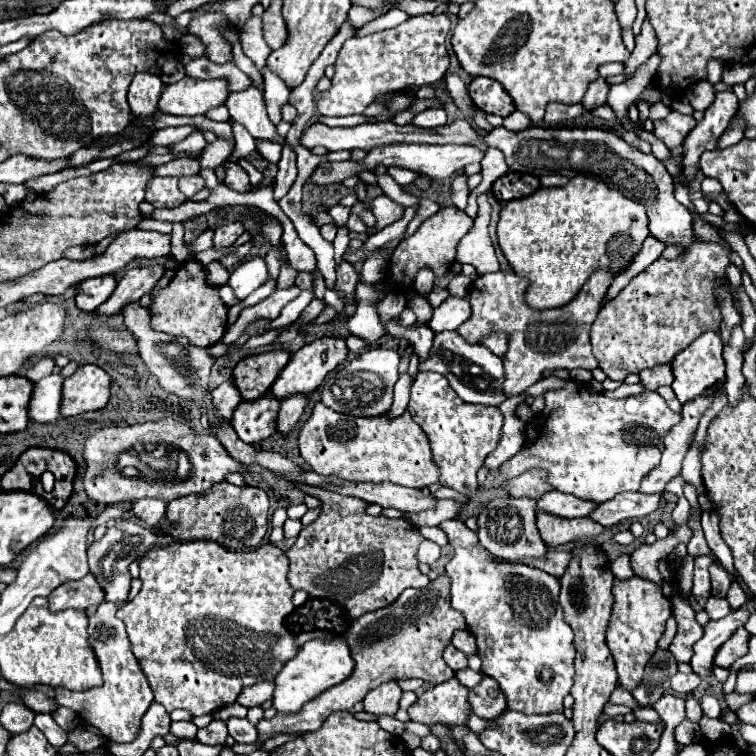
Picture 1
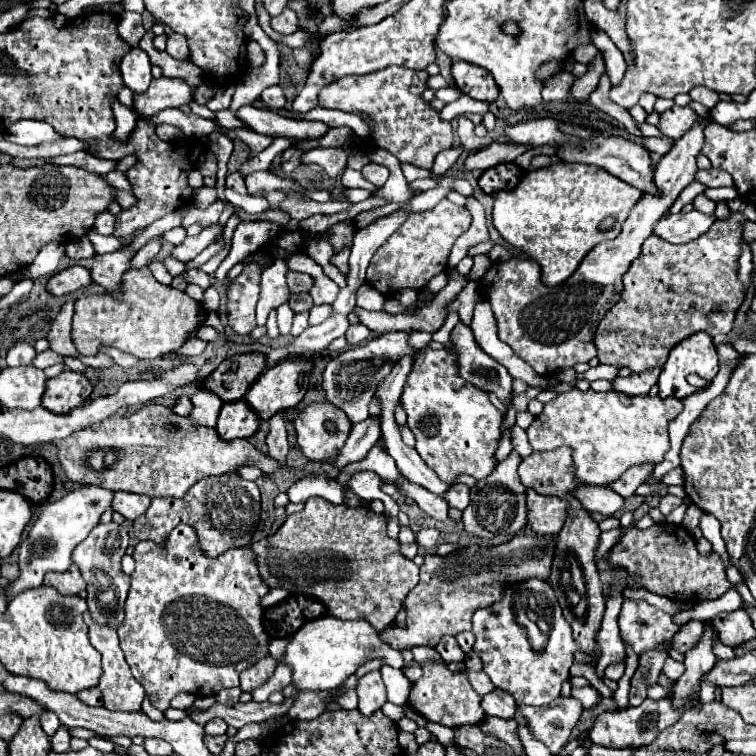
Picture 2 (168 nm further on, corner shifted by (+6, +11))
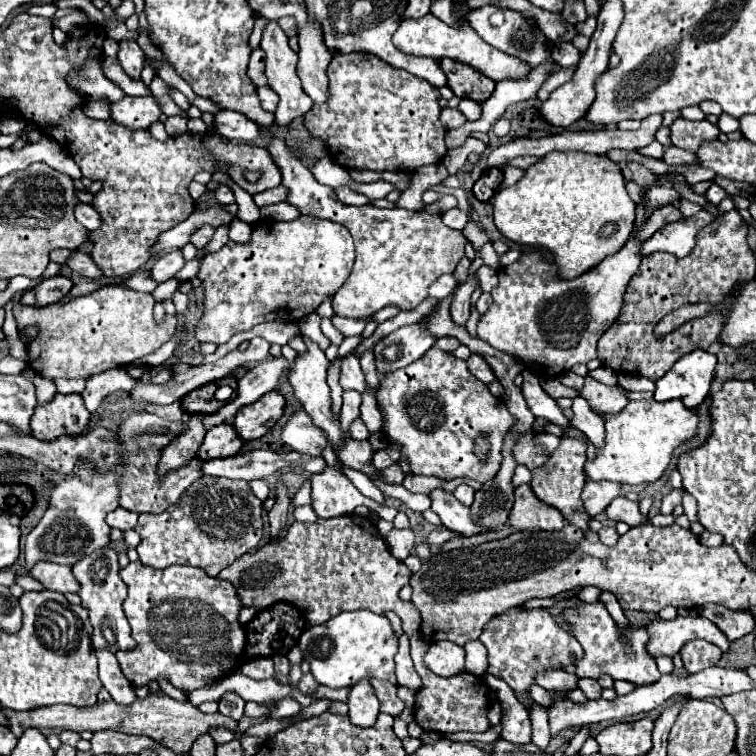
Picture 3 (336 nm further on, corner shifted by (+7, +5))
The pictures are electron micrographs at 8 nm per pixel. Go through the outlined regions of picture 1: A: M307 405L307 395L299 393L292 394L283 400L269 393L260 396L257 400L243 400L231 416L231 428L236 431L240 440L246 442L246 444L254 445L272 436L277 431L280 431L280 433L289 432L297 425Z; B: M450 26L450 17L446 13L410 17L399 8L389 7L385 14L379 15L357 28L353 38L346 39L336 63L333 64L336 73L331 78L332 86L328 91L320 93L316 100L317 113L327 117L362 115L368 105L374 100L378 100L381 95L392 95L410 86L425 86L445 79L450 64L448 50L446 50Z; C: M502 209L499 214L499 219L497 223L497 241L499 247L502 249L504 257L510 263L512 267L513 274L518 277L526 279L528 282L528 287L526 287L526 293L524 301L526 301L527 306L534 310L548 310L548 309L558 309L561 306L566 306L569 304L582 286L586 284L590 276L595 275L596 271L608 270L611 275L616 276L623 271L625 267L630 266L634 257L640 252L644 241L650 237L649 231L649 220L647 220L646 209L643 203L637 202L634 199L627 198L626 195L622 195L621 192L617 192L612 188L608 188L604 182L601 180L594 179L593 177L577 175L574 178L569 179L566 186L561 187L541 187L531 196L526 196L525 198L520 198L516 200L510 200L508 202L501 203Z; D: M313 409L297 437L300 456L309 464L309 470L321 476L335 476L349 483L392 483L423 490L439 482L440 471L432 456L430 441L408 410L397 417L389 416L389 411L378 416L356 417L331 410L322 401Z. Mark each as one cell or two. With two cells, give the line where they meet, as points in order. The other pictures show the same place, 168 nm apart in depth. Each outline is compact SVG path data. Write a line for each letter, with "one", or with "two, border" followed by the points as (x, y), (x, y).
A: two, border (281, 400), (276, 418), (277, 430)
B: two, border (410, 17), (394, 27), (382, 29), (362, 37), (354, 37)
C: one
D: one

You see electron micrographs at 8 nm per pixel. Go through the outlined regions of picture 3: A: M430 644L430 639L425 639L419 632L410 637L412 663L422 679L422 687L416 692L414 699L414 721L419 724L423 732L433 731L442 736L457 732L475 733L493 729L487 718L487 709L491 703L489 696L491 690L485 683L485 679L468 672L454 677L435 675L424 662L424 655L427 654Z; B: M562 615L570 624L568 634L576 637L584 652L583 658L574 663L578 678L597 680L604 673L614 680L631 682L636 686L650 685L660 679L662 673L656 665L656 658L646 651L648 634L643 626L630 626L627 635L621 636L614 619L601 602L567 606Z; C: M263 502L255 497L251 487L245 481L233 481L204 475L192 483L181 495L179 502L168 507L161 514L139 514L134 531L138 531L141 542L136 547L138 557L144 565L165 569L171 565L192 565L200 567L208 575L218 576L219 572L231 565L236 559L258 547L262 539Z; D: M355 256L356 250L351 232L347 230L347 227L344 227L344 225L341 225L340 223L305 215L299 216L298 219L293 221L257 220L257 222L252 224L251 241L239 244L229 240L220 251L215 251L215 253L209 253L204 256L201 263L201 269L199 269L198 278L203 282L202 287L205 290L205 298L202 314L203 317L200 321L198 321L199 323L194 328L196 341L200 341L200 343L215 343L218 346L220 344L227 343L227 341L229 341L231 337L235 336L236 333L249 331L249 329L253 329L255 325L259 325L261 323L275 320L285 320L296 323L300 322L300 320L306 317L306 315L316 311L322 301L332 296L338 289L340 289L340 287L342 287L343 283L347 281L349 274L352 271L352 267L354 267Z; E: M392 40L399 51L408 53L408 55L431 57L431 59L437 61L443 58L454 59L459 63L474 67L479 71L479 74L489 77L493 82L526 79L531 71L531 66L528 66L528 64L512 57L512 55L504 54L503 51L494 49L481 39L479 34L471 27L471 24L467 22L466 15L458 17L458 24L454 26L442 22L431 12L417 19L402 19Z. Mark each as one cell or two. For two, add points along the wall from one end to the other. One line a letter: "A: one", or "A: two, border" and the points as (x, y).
A: one
B: one
C: one
D: one
E: one

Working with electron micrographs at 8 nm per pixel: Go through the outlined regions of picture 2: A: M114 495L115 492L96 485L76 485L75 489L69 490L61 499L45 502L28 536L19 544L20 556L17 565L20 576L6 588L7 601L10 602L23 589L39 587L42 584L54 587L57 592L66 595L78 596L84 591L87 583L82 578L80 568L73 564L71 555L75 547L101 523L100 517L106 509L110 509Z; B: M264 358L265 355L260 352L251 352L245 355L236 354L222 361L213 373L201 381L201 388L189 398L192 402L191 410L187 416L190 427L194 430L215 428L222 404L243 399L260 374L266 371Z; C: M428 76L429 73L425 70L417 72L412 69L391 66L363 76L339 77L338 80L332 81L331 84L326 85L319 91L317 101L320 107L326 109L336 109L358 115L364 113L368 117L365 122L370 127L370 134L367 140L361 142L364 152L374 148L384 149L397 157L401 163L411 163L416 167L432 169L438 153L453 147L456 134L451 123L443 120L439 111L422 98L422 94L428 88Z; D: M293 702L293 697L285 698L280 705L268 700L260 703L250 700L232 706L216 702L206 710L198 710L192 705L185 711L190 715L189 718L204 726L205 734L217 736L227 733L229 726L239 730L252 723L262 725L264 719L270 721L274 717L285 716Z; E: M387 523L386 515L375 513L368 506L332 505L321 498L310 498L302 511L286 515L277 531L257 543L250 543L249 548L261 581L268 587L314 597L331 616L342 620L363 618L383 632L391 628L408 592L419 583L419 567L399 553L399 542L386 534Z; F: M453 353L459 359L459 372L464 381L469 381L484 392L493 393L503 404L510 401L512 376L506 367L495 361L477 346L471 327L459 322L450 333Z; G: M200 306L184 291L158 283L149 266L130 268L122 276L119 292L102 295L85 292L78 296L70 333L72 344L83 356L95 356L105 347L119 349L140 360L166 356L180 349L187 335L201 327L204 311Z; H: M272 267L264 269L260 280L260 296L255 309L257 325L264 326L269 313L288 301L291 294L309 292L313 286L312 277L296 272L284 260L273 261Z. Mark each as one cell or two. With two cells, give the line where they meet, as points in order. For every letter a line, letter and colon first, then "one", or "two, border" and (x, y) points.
A: two, border (72, 564), (61, 571), (50, 571), (43, 578), (43, 583)
B: two, border (200, 388), (216, 395), (223, 402)
C: one
D: two, border (204, 726), (211, 718), (216, 717), (222, 719), (228, 726)
E: one
F: one
G: one
H: two, border (290, 267), (285, 273), (285, 278), (291, 293)

